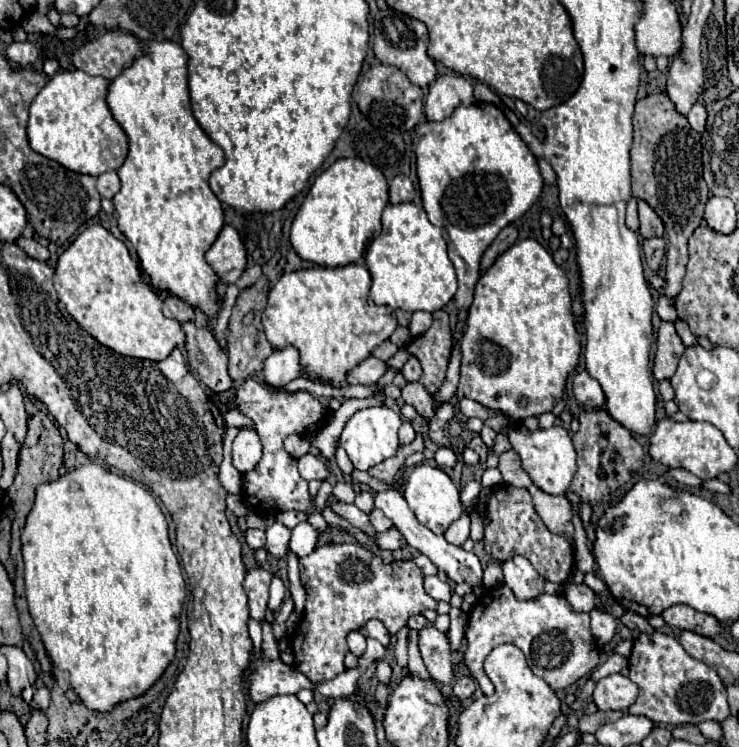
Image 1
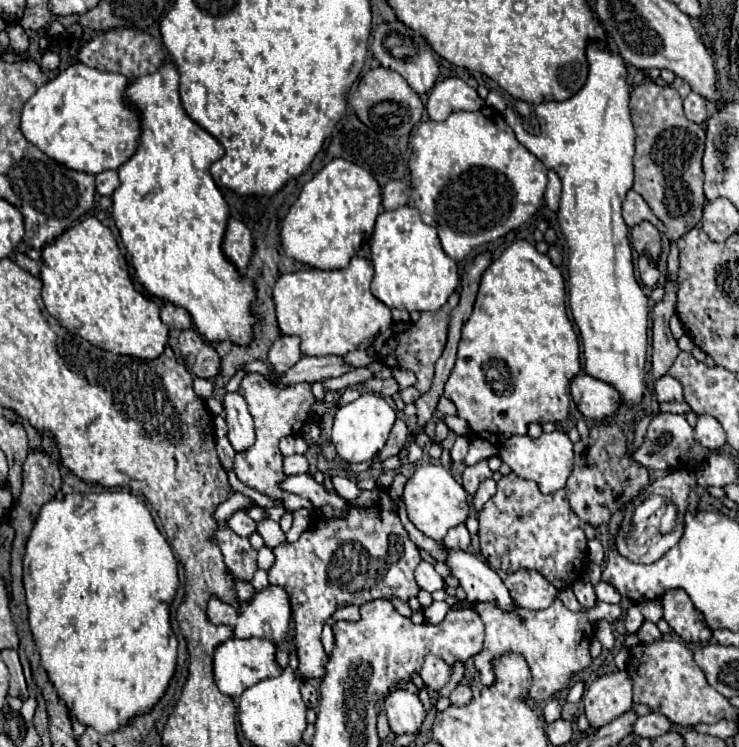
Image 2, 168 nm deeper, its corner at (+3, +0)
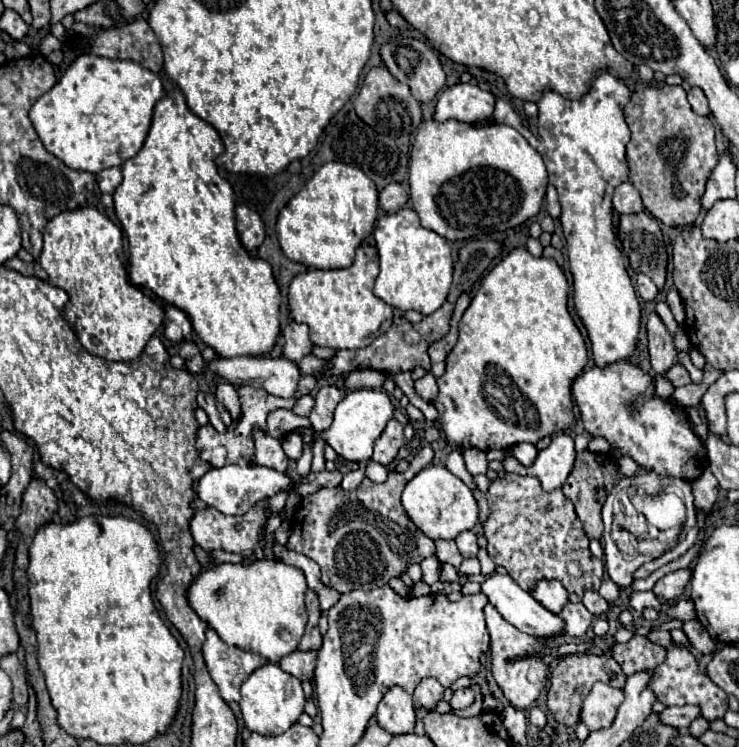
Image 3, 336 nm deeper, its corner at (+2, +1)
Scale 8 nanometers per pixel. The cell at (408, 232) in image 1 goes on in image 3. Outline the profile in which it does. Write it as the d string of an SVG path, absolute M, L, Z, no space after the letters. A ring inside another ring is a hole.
M409 207L383 215L377 221L373 237L381 263L381 273L375 281L373 293L401 311L415 309L423 315L437 311L445 303L452 285L454 261L449 243L435 231L421 227L417 213Z

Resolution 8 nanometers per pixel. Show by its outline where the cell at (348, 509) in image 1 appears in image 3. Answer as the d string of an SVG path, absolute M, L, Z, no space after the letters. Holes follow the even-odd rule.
M225 465L221 469L213 467L211 471L207 471L195 491L197 491L197 497L201 501L205 501L207 505L219 509L221 513L225 515L231 515L231 517L237 517L237 515L245 515L251 507L255 507L259 501L265 501L273 495L277 495L279 491L291 491L295 485L295 479L289 475L289 473L279 473L275 469L269 469L269 467L261 467L261 465Z

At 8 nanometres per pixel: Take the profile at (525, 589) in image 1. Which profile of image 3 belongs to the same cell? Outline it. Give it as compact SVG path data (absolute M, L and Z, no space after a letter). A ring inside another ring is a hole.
M541 579L541 581L535 583L535 587L529 593L533 595L533 599L537 599L551 613L559 613L561 607L569 601L567 599L567 591L565 591L565 587L559 581Z

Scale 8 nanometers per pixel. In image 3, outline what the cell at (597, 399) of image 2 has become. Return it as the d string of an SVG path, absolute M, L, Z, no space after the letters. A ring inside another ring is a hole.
M629 361L613 363L609 367L591 367L589 371L583 371L571 387L573 399L579 405L581 419L585 429L593 437L607 439L613 447L621 449L623 455L629 455L635 459L641 467L649 471L657 471L661 475L685 475L685 479L697 479L707 467L705 467L705 445L701 439L693 433L687 415L681 407L671 405L669 401L655 399L653 397L653 379L645 375L637 365Z

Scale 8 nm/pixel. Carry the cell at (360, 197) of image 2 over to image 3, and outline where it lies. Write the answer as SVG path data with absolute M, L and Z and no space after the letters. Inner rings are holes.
M329 161L283 207L277 217L277 239L283 253L295 263L315 269L343 269L353 263L355 249L373 231L375 217L375 183L359 167Z

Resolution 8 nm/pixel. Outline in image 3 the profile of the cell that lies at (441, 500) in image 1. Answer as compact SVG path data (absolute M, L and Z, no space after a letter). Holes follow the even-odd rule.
M427 465L403 491L403 507L411 521L431 539L455 539L461 531L473 529L479 517L471 489L441 465Z

